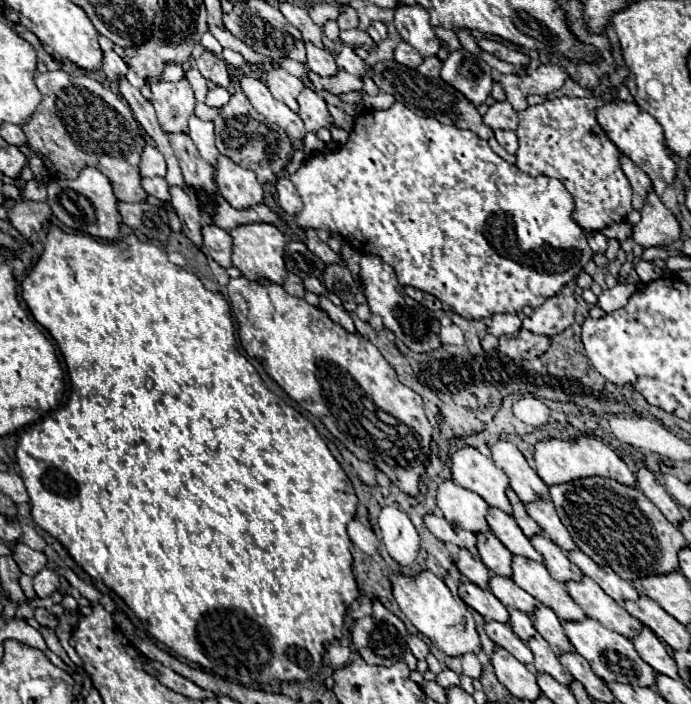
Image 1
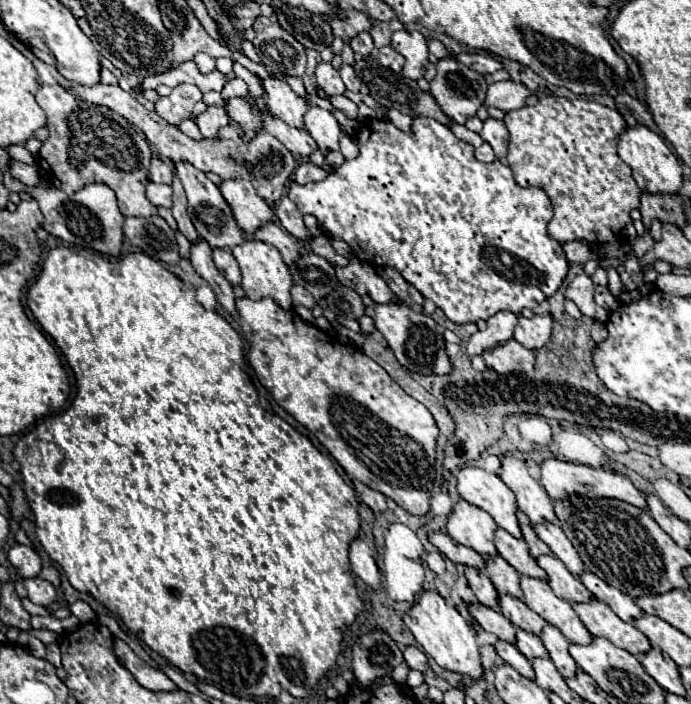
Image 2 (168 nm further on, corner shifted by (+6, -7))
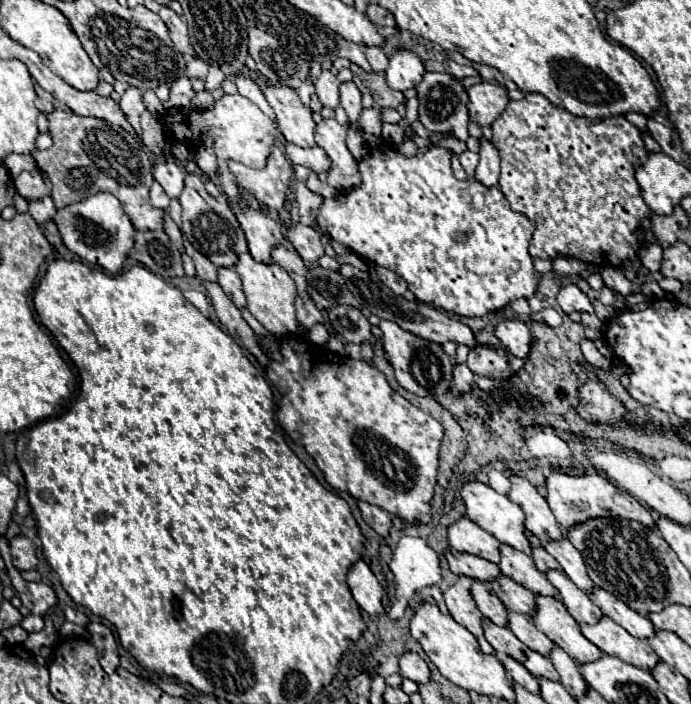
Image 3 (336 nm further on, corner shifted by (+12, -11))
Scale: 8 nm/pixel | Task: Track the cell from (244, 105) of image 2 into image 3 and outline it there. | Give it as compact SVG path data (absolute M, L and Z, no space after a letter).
M240 93L222 95L210 111L188 111L186 115L176 113L176 115L168 115L164 121L166 121L168 133L172 133L180 141L196 141L200 137L200 133L208 133L214 139L220 181L222 181L224 193L228 195L230 201L240 201L242 193L240 193L236 179L232 177L232 173L226 167L228 159L234 159L234 161L240 161L248 167L260 169L260 167L264 167L266 157L268 157L270 147L276 137L276 125L250 99L242 97Z

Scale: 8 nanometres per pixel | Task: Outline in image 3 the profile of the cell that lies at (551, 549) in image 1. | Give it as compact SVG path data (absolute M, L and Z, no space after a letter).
M550 569L546 571L546 577L558 589L558 599L578 623L596 623L602 617L602 611L590 601L590 597L580 591L562 571Z

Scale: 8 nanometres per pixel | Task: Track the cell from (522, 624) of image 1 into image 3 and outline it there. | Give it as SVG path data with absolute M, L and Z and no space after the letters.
M526 649L524 667L528 667L528 671L532 671L532 675L536 675L536 677L546 677L546 679L558 681L558 675L556 675L556 669L552 667L552 663L544 655L540 655L532 649Z

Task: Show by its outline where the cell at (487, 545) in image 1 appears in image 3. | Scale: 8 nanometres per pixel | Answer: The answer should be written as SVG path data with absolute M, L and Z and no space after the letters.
M498 575L490 583L492 583L494 593L498 595L498 599L504 603L504 607L508 611L518 611L518 613L532 617L532 607L534 607L534 593L532 591L524 589L522 585L518 585L516 581L512 581L506 575Z

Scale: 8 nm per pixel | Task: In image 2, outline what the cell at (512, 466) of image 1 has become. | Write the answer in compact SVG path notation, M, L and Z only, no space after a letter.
M508 455L502 459L500 479L514 491L518 499L518 509L528 515L532 523L554 523L554 503L548 497L542 483L534 481L522 461Z

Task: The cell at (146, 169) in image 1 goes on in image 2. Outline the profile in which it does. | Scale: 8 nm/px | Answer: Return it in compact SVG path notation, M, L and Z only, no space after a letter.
M152 157L152 165L150 165L150 181L154 183L166 183L170 185L174 177L174 169L164 163L160 157Z

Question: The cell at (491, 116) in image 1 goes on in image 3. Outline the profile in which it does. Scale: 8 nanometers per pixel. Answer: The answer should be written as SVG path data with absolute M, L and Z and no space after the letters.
M482 141L480 145L480 163L476 167L476 179L484 185L498 185L500 175L500 153L492 141Z

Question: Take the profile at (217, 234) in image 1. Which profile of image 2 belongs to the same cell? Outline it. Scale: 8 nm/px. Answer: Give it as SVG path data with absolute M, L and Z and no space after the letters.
M214 249L212 257L214 257L214 263L216 263L218 271L232 283L232 287L240 285L242 275L240 275L240 267L238 267L234 255L230 251L226 251L226 249Z

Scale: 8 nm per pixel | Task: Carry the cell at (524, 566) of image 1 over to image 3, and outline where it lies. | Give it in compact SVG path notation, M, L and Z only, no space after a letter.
M536 595L532 623L558 647L562 647L576 663L588 663L592 659L600 659L602 655L602 651L580 633L574 617L554 597Z

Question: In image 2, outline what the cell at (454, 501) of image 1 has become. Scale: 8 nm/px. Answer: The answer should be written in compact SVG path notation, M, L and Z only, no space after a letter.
M460 499L454 505L454 511L446 525L446 531L454 541L458 541L466 547L472 547L480 555L496 555L498 553L494 547L494 531L496 529L498 529L498 525L486 511L482 511L476 505L466 503L464 499Z

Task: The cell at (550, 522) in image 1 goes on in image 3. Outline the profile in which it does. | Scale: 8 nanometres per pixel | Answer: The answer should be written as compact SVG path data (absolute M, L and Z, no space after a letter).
M562 537L560 541L548 541L548 543L544 543L544 549L560 563L562 571L576 583L578 589L582 589L582 591L586 591L586 593L592 591L594 583L590 581L590 577L588 577L588 573L586 573L584 559L582 559L582 555L572 547L572 543L570 543L566 537Z

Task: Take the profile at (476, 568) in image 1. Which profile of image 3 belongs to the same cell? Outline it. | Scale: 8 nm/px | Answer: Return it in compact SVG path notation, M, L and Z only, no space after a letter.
M474 581L472 583L472 597L480 609L480 613L484 617L488 617L492 623L496 625L506 625L506 607L502 605L502 601L490 591L488 583L482 581Z

